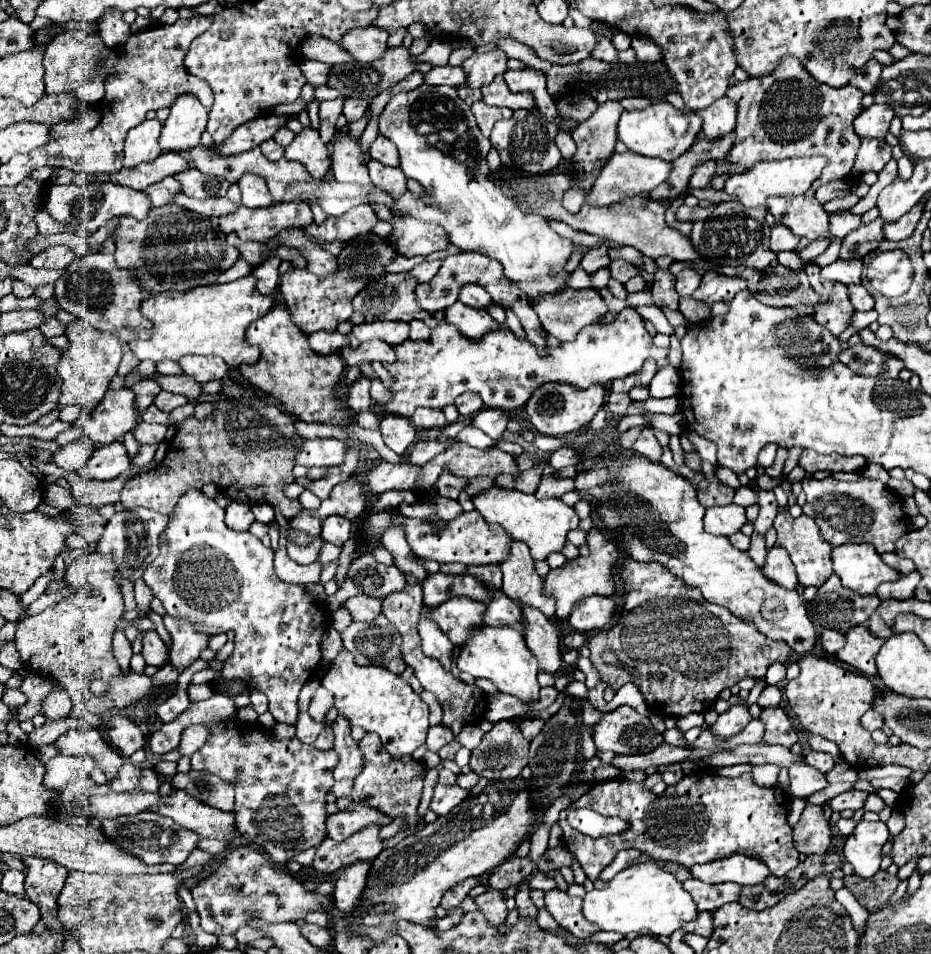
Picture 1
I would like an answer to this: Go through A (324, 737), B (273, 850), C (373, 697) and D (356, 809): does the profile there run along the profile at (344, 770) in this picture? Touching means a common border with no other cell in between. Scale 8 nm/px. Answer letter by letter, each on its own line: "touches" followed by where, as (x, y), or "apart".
A: touches (333, 737)
B: touches (337, 764)
C: touches (346, 718)
D: apart

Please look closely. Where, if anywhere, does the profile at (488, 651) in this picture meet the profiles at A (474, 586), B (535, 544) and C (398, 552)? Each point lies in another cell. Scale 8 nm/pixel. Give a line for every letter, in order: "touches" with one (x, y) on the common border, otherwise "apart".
A: apart
B: apart
C: apart

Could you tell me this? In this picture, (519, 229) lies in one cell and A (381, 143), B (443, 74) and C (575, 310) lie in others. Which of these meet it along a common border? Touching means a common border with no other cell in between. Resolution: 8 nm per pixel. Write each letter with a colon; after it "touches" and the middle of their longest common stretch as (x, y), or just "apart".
A: touches (393, 143)
B: touches (440, 84)
C: touches (549, 293)

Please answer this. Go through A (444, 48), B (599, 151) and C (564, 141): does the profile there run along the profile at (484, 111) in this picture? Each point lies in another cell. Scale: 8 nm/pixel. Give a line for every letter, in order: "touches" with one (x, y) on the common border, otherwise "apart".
A: apart
B: apart
C: apart

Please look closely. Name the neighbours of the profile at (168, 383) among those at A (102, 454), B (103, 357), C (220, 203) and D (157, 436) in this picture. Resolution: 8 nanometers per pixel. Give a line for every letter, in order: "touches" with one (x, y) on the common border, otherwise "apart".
A: apart
B: apart
C: apart
D: apart

